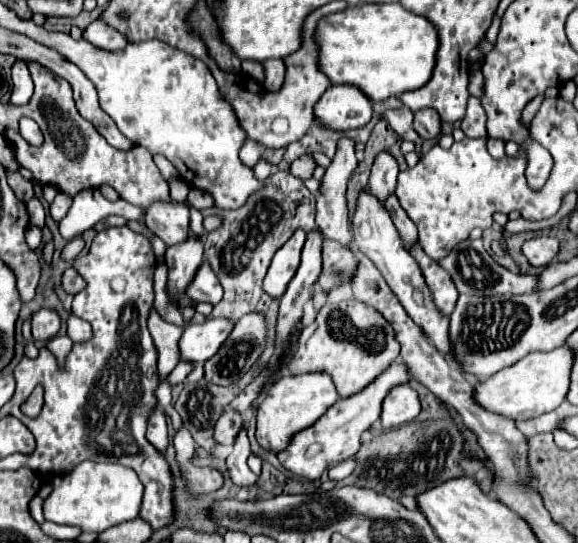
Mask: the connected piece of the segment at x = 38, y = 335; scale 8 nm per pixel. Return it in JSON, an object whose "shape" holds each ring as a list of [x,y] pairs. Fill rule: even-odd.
{"shape":[[[41,308],[39,312],[33,314],[31,326],[33,326],[33,338],[37,342],[47,342],[53,336],[57,336],[61,328],[61,316],[53,308]]]}

